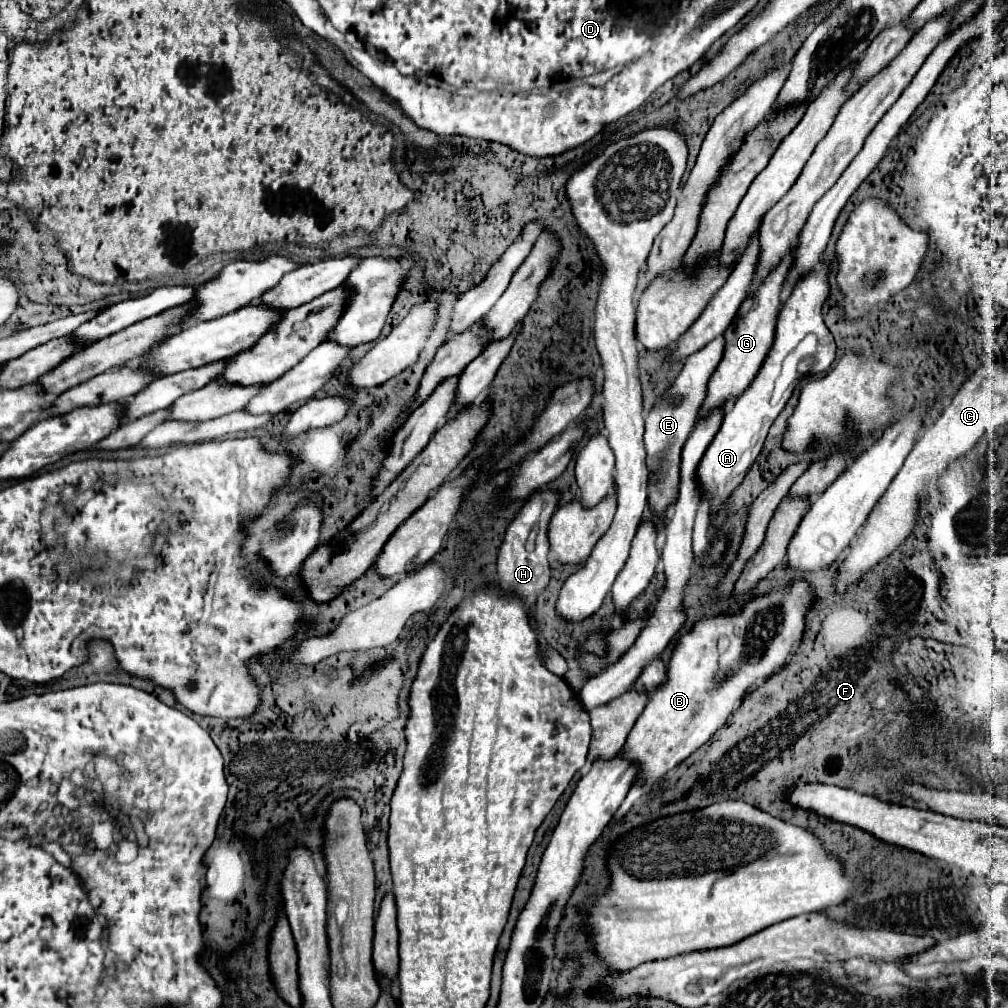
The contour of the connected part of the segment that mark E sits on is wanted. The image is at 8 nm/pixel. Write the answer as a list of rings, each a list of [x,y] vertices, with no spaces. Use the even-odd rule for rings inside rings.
[[[719,335],[717,339],[707,343],[703,349],[689,355],[673,387],[667,391],[669,397],[679,397],[681,401],[677,405],[659,403],[649,411],[645,419],[645,451],[647,451],[647,467],[651,471],[649,473],[649,511],[655,519],[665,519],[677,499],[679,481],[681,481],[681,467],[679,467],[681,447],[685,445],[689,431],[693,431],[693,423],[697,423],[697,411],[705,399],[707,381],[723,357],[723,345],[725,345],[723,335]]]

